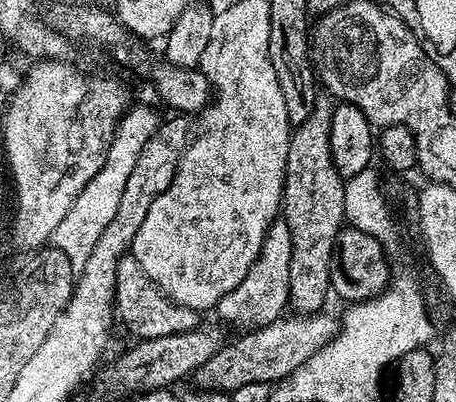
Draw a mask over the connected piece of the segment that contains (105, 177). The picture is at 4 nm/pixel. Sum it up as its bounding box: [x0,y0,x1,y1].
[70,107,159,234]

